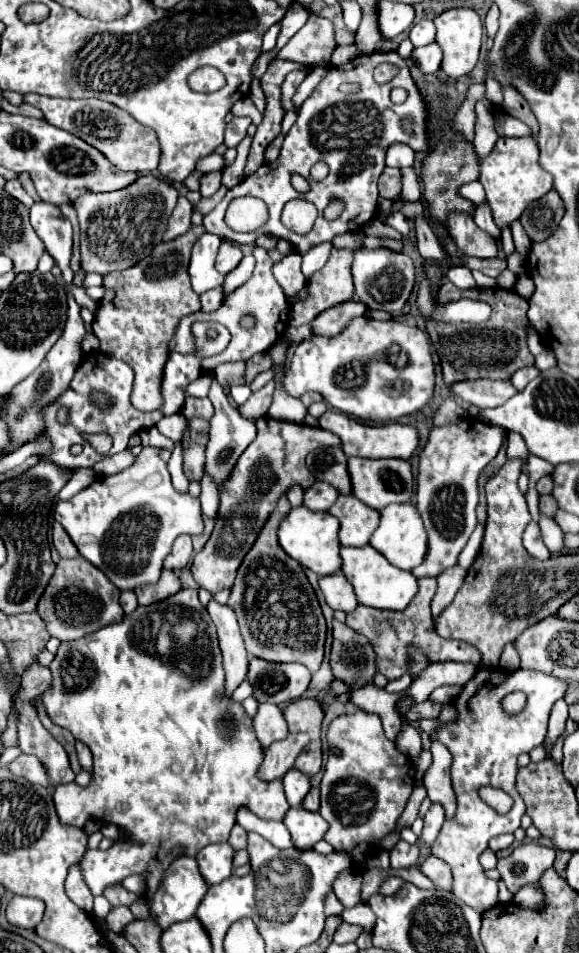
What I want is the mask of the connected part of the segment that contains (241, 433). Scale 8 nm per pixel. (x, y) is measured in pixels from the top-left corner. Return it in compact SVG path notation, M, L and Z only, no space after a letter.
M214 379L212 381L212 389L210 389L210 395L208 399L212 401L216 413L210 421L210 441L208 441L208 447L206 447L206 471L214 477L216 485L220 487L220 483L230 475L232 467L236 465L236 459L244 453L244 449L254 441L256 437L256 427L252 421L248 419L242 419L242 415L238 413L236 407L232 407L222 391L222 387L218 385L218 381Z

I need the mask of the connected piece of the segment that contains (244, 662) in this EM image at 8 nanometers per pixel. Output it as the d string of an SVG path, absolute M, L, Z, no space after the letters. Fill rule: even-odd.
M212 599L206 605L206 609L218 629L218 639L220 639L220 649L224 655L224 669L226 669L226 691L232 693L244 681L250 659L246 655L234 611L228 605L220 605L216 599Z

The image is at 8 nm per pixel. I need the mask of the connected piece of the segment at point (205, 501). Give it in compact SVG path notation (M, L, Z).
M206 472L203 473L201 480L200 501L202 501L202 513L214 519L218 511L218 489Z

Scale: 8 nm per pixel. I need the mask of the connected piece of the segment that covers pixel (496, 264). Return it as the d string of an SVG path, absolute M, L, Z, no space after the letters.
M480 259L480 271L490 275L490 277L498 277L502 271L506 269L506 261L504 259Z

